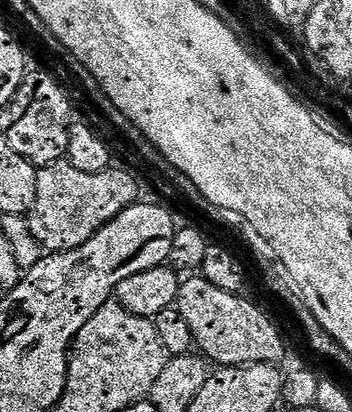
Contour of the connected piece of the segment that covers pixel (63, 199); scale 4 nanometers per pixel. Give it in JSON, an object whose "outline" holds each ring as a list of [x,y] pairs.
{"outline":[[[67,161],[46,164],[38,170],[38,197],[34,197],[32,210],[26,216],[29,233],[39,241],[45,252],[73,251],[86,245],[86,241],[90,241],[90,237],[94,237],[98,229],[114,221],[118,213],[122,213],[137,202],[139,195],[136,194],[139,191],[140,187],[136,184],[135,177],[128,171],[109,169],[96,173],[82,173],[81,170],[74,169]]]}

